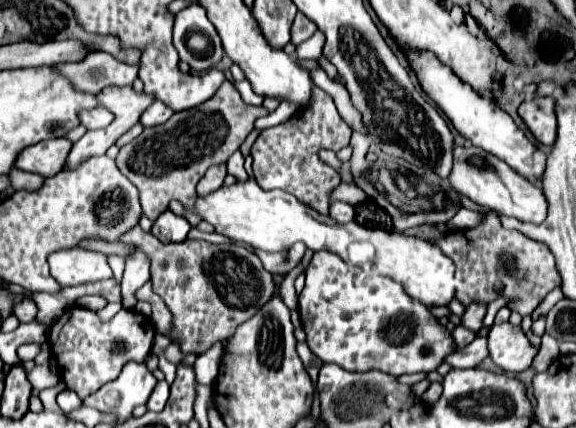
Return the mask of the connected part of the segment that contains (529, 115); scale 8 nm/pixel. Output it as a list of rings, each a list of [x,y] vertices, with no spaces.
[[[533,96],[519,106],[519,116],[525,120],[533,136],[545,144],[553,146],[557,138],[557,100],[553,96]]]

